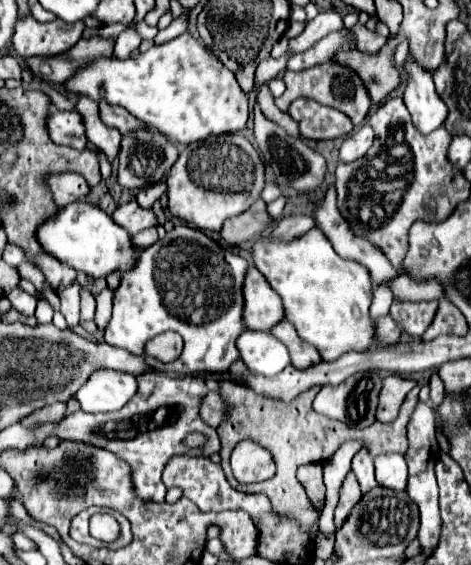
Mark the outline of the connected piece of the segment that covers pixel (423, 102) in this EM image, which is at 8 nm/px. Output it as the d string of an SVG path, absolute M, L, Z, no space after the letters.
M412 58L406 60L404 72L408 76L404 104L412 114L412 124L422 134L430 134L444 124L448 116L448 106L444 106L444 100L436 94L432 74L420 70L420 66L416 66Z

